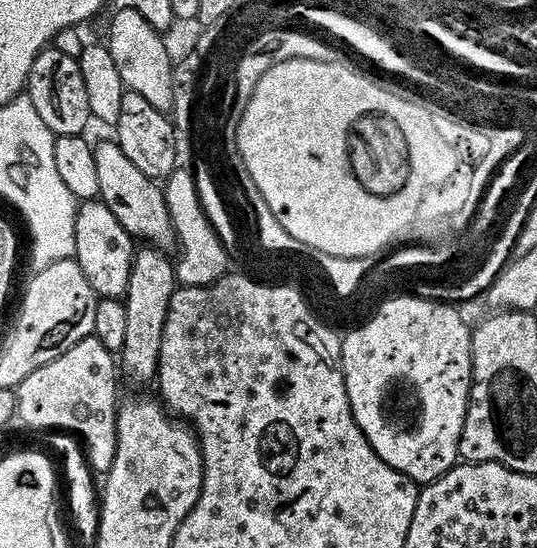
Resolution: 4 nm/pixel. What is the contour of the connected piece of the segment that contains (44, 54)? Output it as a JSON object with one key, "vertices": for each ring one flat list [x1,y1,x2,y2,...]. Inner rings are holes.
{"vertices":[[54,46,41,50,34,60,28,75,26,95,30,102,34,102,34,110,38,110,42,122,46,122,55,137,81,135,88,120,93,119,90,102,86,99,86,82,82,82,79,59,70,54,62,54,62,50]]}

